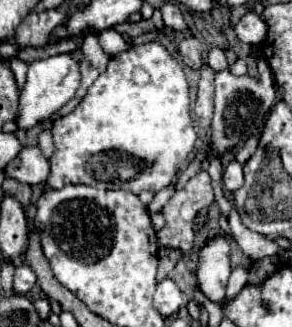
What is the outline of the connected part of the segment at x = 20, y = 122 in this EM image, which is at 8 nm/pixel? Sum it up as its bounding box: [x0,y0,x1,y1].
[16,54,80,130]

